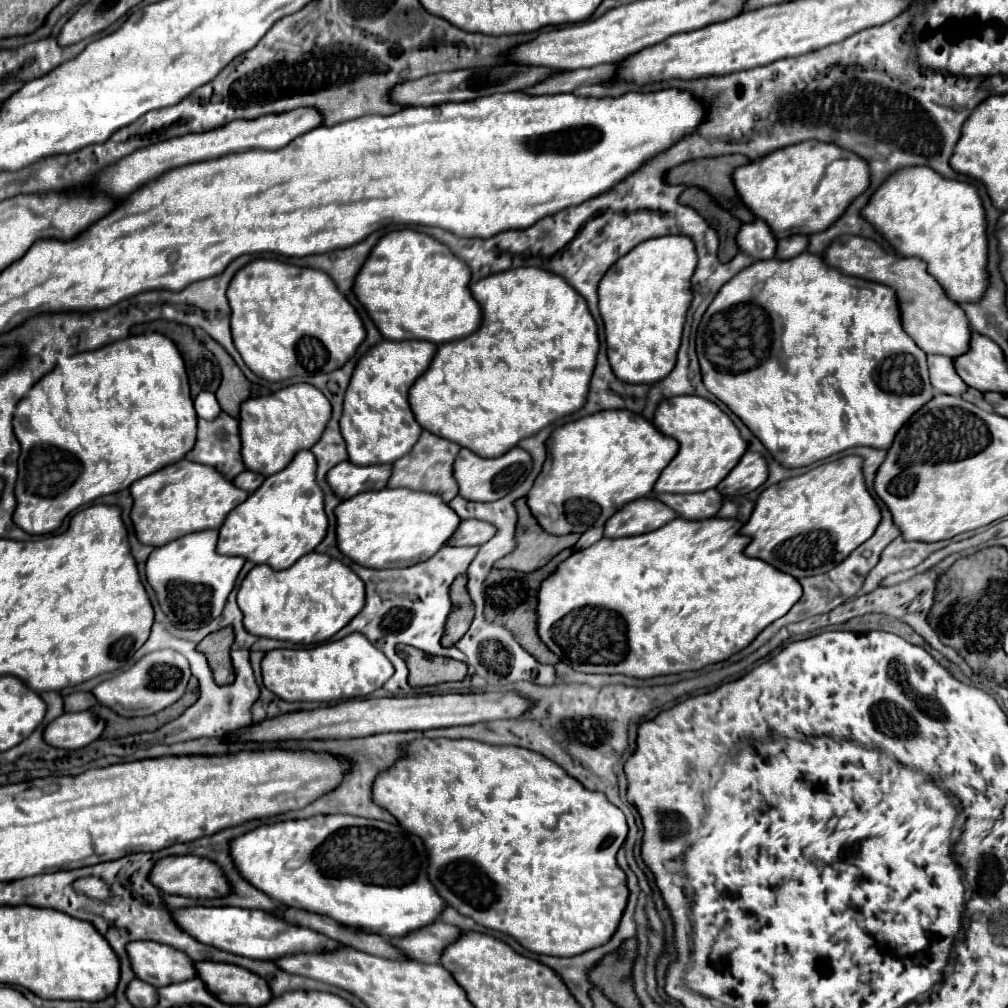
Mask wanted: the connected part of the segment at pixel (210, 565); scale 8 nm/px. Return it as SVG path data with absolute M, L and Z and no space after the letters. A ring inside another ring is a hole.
M199 531L153 549L147 559L147 581L155 589L159 605L179 629L197 629L221 615L227 595L245 563L243 557L225 557L215 551L217 531ZM203 591L209 595L203 603Z

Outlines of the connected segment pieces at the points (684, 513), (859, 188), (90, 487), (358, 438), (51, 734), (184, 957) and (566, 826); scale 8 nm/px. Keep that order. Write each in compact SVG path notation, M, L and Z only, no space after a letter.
M715 489L701 491L701 493L689 493L689 495L671 495L671 493L651 493L649 497L655 497L663 503L667 503L671 509L675 509L685 519L707 519L715 517L715 513L721 507L721 497Z
M805 141L739 167L733 173L733 183L737 183L745 205L755 211L759 219L767 221L775 237L783 239L797 233L813 235L829 229L871 185L869 163L865 163L865 159L855 153L839 157L841 159L837 159L835 143Z
M145 333L145 335L137 335L137 337L129 337L123 339L121 343L111 343L109 347L101 347L97 351L85 351L85 353L77 353L73 357L61 359L55 369L45 375L39 383L35 383L25 397L17 403L15 415L13 415L13 431L15 437L21 445L21 457L19 457L19 479L15 485L15 497L17 497L17 509L13 515L13 521L27 533L31 535L47 535L53 533L61 527L61 521L75 509L79 509L81 505L101 497L101 495L109 495L115 491L123 491L125 487L129 487L133 481L151 475L171 463L177 463L179 459L183 459L183 455L187 451L191 451L193 443L195 443L195 433L197 433L197 413L193 409L193 401L189 395L189 381L187 381L187 373L185 373L185 361L177 349L177 345L167 339L161 333Z
M387 341L371 347L357 363L351 383L345 391L341 435L347 443L347 453L351 463L357 465L377 465L393 463L421 435L421 425L409 407L407 393L409 387L421 377L433 361L437 351L435 343L429 341Z
M93 711L63 713L45 727L45 741L59 749L81 749L99 739L105 729L105 721Z
M133 941L129 943L127 951L137 977L155 987L165 987L199 977L195 961L187 953L171 945L155 941Z
M417 739L411 745L405 747L407 757L397 761L391 769L377 775L373 783L373 801L381 807L385 807L407 831L413 831L419 835L429 851L429 879L433 879L433 885L437 887L437 893L447 901L447 905L455 907L461 915L471 917L475 923L503 931L511 937L515 937L525 949L533 953L543 955L581 955L585 951L591 951L599 945L605 945L615 931L619 929L621 917L625 913L627 901L629 901L629 889L627 889L627 875L617 865L617 851L623 845L627 837L627 823L625 815L619 807L615 807L603 793L585 789L577 779L569 777L557 763L553 763L547 757L541 757L541 753L533 753L529 749L513 747L513 745L485 745L471 739Z

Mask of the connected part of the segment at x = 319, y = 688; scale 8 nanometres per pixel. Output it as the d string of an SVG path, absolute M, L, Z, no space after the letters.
M361 633L305 649L269 651L261 661L261 669L265 687L289 701L343 701L367 697L393 675L389 659Z

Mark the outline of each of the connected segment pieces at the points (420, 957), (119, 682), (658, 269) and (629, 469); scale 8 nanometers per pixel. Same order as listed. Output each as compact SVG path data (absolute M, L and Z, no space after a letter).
M443 921L433 927L423 927L405 939L393 939L391 943L407 953L409 959L421 963L441 963L441 953L461 937L461 929Z
M159 649L145 657L141 657L131 669L99 683L93 689L93 695L99 703L111 707L115 713L123 717L141 717L141 715L153 715L169 705L173 705L181 695L185 693L185 687L189 683L191 671L187 659L173 651L173 649Z
M669 235L669 237L655 237L633 251L625 259L619 259L601 281L599 287L599 309L605 321L607 333L607 355L615 375L627 383L655 383L673 371L677 361L677 351L681 345L685 315L693 301L691 291L691 277L697 269L697 249L691 237L687 235Z
M597 411L589 417L569 421L557 427L547 439L549 457L527 495L527 505L533 509L541 527L553 535L585 533L593 527L601 527L625 503L649 495L661 471L677 455L677 449L679 443L675 439L663 435L651 421L633 411Z

